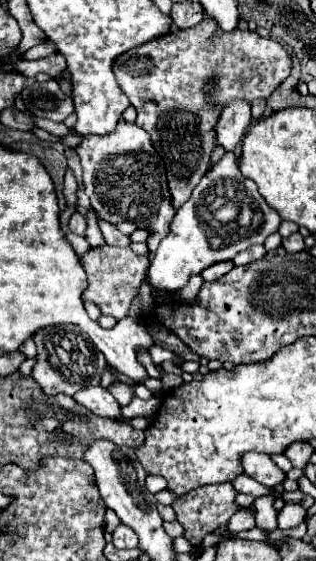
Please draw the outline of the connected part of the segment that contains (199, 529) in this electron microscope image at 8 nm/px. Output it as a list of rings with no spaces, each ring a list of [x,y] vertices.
[[[229,482],[201,486],[179,496],[173,510],[185,530],[183,536],[191,544],[199,544],[205,534],[227,526],[229,518],[237,512],[235,490]]]

